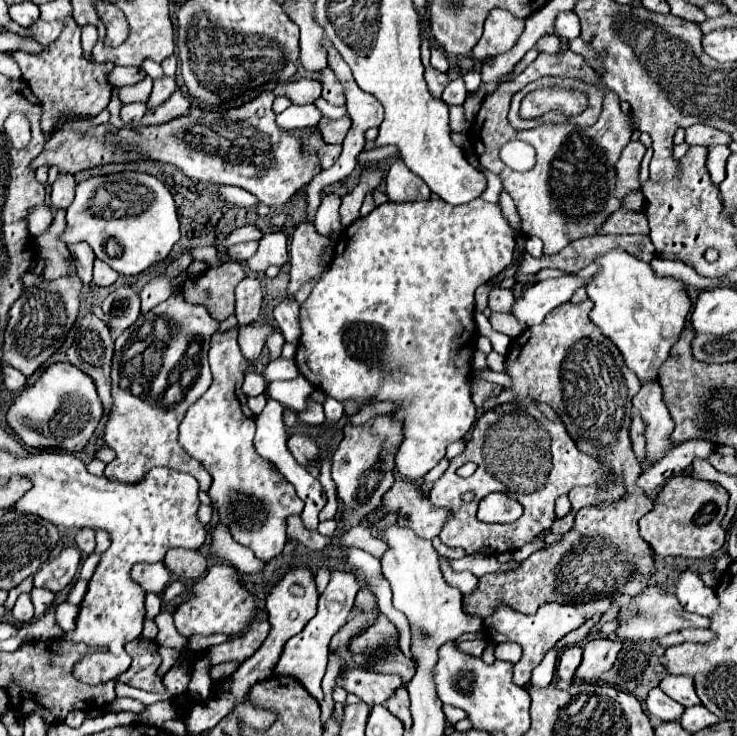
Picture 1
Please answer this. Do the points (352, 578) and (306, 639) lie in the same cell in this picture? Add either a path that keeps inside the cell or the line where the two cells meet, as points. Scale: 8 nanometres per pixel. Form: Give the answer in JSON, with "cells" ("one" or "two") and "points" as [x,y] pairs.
{"cells":"one","points":[[347,605],[342,614],[311,644]]}

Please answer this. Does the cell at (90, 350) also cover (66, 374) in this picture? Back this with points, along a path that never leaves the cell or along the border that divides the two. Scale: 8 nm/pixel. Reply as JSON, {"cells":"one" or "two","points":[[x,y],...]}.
{"cells":"two","points":[[68,362],[92,377],[93,382],[96,384],[99,398],[102,400],[105,413]]}

